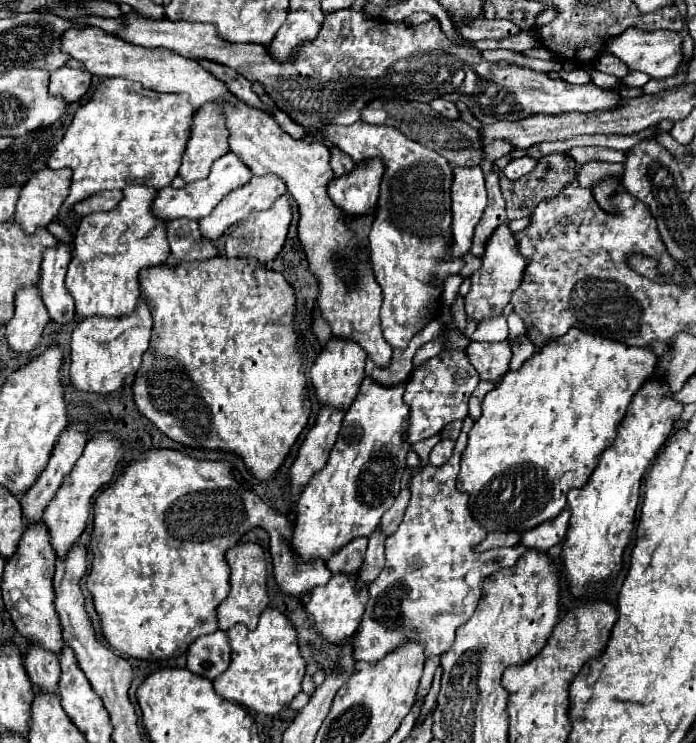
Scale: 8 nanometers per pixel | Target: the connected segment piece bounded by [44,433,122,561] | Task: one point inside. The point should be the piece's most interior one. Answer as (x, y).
(66, 516)

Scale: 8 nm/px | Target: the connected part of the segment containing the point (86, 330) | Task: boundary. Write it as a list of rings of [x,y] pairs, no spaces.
[[[140,299],[136,311],[126,319],[84,319],[74,331],[70,339],[70,381],[76,389],[96,393],[96,395],[110,395],[122,383],[124,377],[136,373],[142,355],[150,345],[152,333],[152,315],[146,307],[146,301]]]

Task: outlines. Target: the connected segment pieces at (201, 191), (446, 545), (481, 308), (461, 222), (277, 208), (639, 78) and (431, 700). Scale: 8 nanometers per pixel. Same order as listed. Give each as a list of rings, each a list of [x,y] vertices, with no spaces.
[[[226,153],[224,157],[220,157],[212,169],[210,169],[210,175],[206,179],[200,179],[200,181],[192,181],[188,183],[186,187],[182,189],[174,189],[174,187],[164,187],[156,193],[154,201],[152,201],[152,215],[156,219],[162,219],[162,221],[172,221],[172,219],[180,219],[180,217],[186,217],[186,219],[194,219],[194,221],[200,221],[204,217],[208,217],[214,207],[222,201],[222,197],[226,193],[230,193],[232,189],[236,187],[242,187],[248,179],[252,177],[250,169],[238,161],[236,155],[232,153]]]
[[[470,415],[464,419],[464,427],[460,431],[460,437],[456,439],[452,457],[440,465],[440,467],[424,467],[410,483],[410,503],[404,513],[404,519],[394,535],[386,539],[386,565],[382,573],[370,583],[368,593],[370,599],[366,603],[366,611],[362,615],[362,623],[356,631],[354,639],[354,657],[362,659],[366,663],[378,663],[384,659],[390,651],[396,651],[398,647],[406,643],[418,643],[426,649],[426,657],[440,657],[446,653],[454,643],[454,631],[464,625],[482,595],[482,583],[492,573],[500,571],[502,567],[510,567],[516,563],[516,559],[526,551],[524,545],[514,545],[506,549],[492,549],[486,553],[474,553],[474,547],[486,537],[486,531],[474,521],[468,509],[468,495],[458,493],[456,489],[456,475],[460,471],[460,455],[468,441],[468,431],[472,429]]]
[[[502,223],[486,243],[486,251],[482,255],[482,267],[472,275],[470,293],[464,297],[466,319],[480,325],[482,321],[486,321],[490,317],[498,317],[502,313],[502,309],[508,305],[510,293],[520,285],[524,267],[526,267],[526,261],[516,249],[514,233],[508,229],[506,223]]]
[[[454,167],[452,173],[452,255],[460,257],[470,251],[474,227],[486,209],[486,187],[480,167]]]
[[[280,195],[268,209],[254,211],[248,219],[234,225],[232,233],[226,239],[226,255],[228,257],[254,257],[260,263],[272,261],[280,253],[280,249],[282,249],[282,245],[286,241],[290,221],[292,221],[290,201],[288,201],[286,195]]]
[[[630,71],[630,73],[622,79],[627,87],[643,87],[650,77],[639,71]]]
[[[439,666],[435,672],[431,688],[424,698],[421,714],[417,719],[416,726],[418,726],[424,718],[436,707],[437,696],[441,687],[442,668]]]

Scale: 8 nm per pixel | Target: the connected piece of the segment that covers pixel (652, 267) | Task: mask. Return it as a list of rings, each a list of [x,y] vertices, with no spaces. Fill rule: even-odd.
[[[632,257],[630,259],[630,267],[634,267],[634,271],[642,273],[648,279],[654,279],[658,275],[656,261],[654,259],[648,259],[648,257]]]

